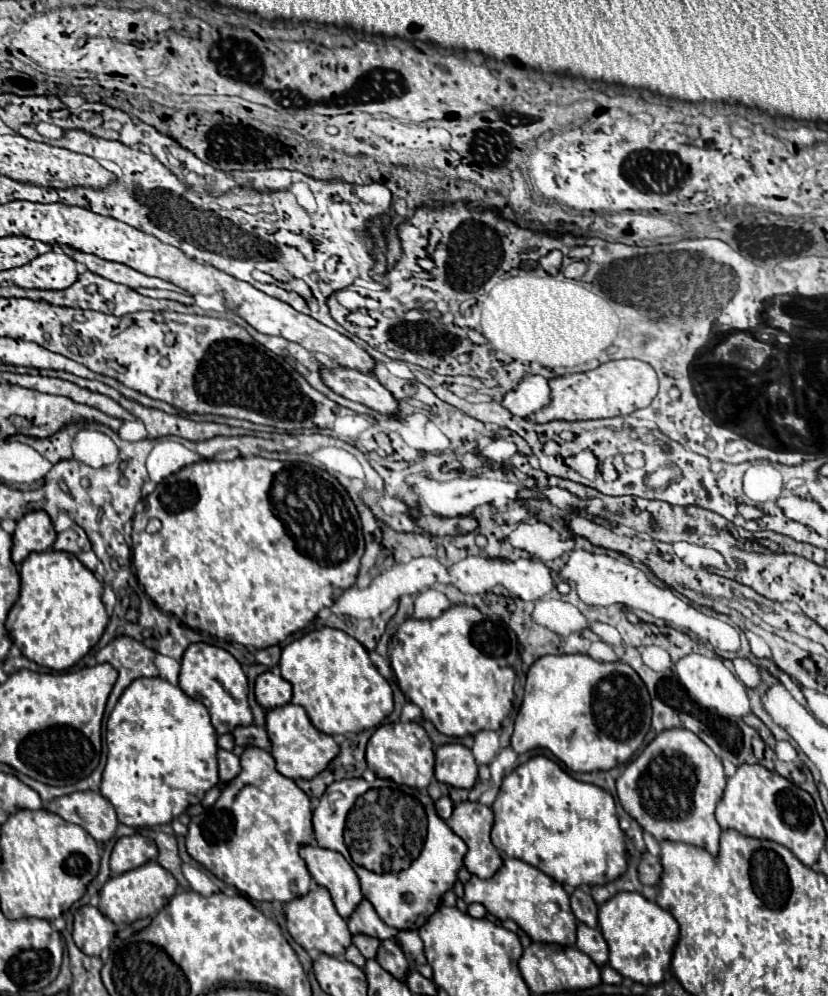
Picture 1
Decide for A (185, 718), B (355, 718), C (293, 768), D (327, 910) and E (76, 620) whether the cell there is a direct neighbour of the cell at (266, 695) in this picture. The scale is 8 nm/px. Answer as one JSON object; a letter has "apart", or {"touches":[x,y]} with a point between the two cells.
{"A":"apart","B":{"touches":[289,683]},"C":{"touches":[278,706]},"D":"apart","E":"apart"}

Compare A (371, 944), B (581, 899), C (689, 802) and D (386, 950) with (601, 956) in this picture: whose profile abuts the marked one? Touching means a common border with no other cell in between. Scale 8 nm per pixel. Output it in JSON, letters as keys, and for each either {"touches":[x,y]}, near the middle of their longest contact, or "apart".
{"A":"apart","B":{"touches":[587,924]},"C":"apart","D":"apart"}

